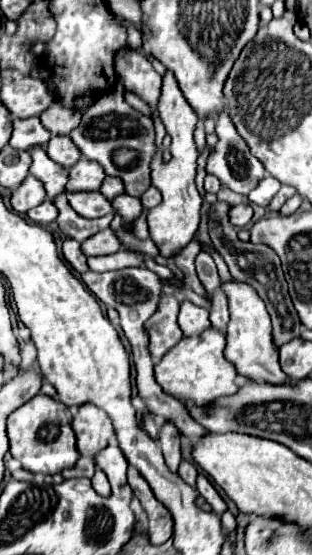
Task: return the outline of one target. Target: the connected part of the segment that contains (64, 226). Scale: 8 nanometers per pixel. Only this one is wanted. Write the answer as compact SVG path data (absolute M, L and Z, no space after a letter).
M65 193L57 195L53 203L55 203L57 209L59 209L59 215L57 215L57 225L59 225L59 229L61 229L67 237L71 237L71 239L75 239L75 241L79 241L79 243L85 241L87 237L95 235L97 231L107 229L109 223L113 221L113 217L115 217L113 213L109 213L109 215L105 215L105 217L99 217L99 219L83 219L83 217L77 217L77 213L73 213L71 205L69 205L67 199L65 199Z

